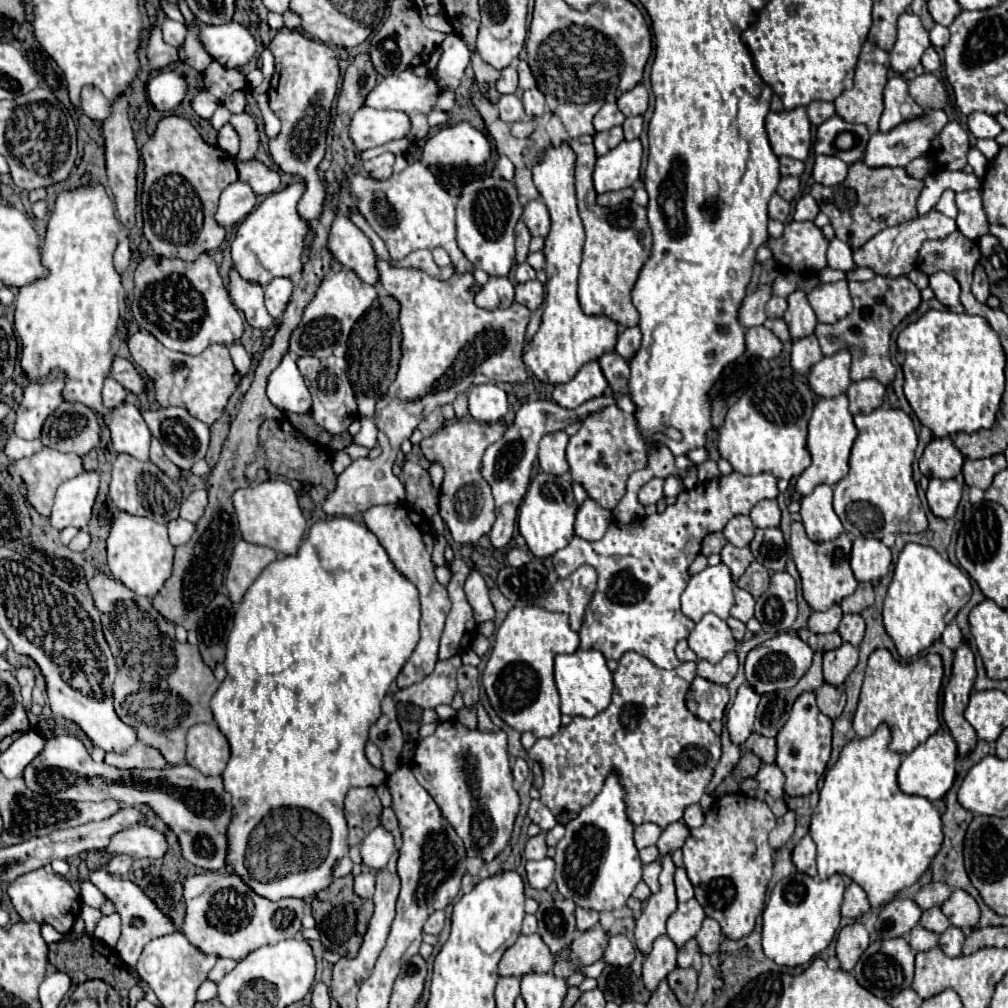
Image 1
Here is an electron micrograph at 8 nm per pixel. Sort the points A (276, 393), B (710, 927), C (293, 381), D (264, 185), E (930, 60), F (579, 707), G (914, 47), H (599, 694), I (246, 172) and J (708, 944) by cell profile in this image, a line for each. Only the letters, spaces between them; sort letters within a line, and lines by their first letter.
A C
B J
D I
E
F H
G

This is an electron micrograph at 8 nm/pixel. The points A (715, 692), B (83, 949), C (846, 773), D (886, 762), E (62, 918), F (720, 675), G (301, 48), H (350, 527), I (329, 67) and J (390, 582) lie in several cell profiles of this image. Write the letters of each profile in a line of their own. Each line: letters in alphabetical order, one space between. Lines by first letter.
A
B
C D
E
F
G I
H J

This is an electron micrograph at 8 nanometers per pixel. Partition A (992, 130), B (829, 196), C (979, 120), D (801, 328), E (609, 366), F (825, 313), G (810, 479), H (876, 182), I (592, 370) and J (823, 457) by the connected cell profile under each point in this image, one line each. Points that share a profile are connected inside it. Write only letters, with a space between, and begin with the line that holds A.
A C
B H
D
E
F
G J
I

